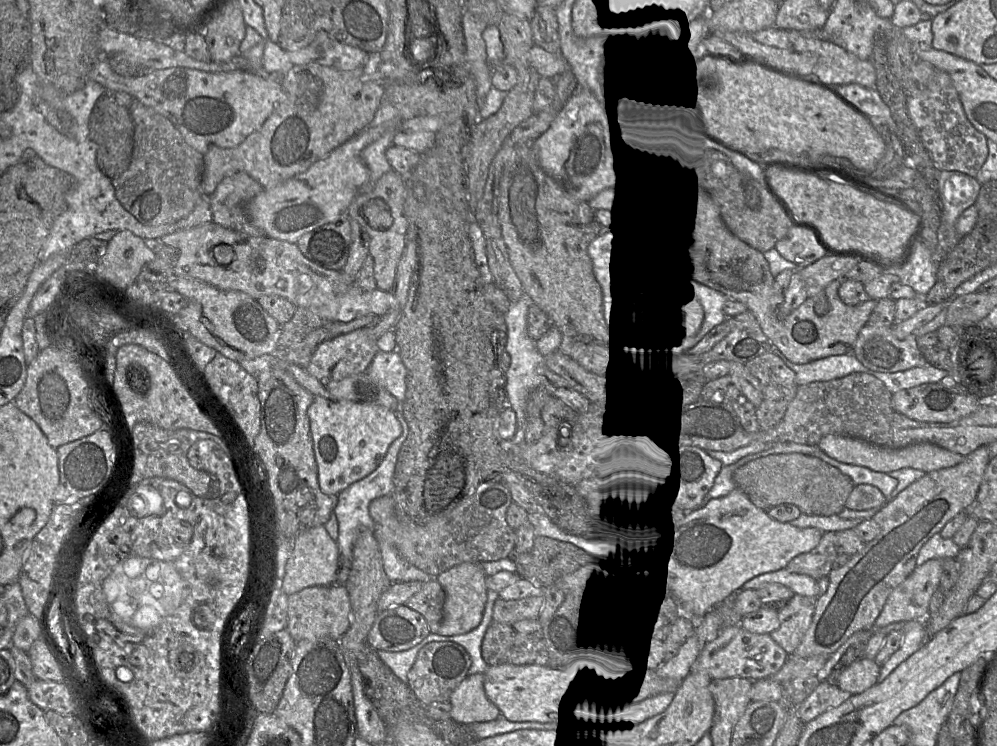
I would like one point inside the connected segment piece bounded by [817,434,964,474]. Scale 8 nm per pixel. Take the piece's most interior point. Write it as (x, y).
(924, 456)

